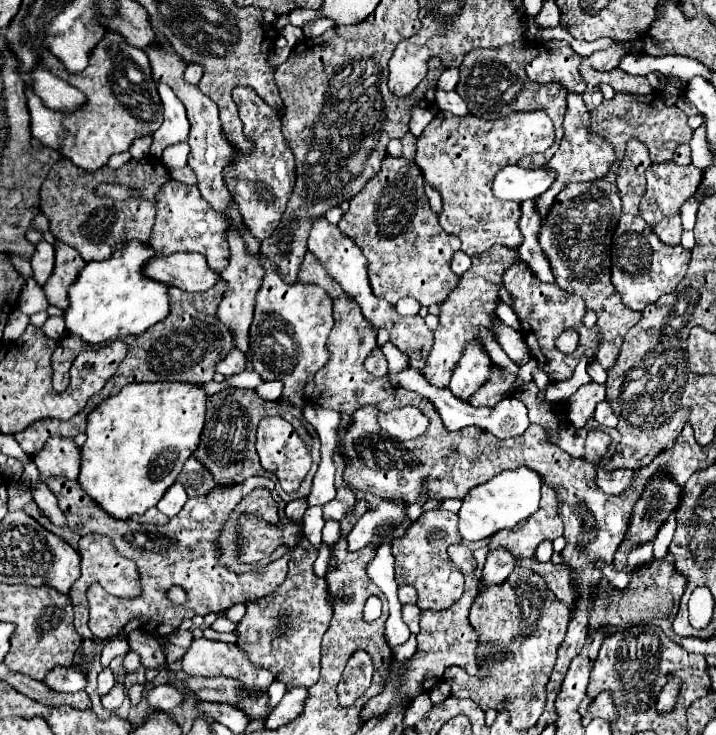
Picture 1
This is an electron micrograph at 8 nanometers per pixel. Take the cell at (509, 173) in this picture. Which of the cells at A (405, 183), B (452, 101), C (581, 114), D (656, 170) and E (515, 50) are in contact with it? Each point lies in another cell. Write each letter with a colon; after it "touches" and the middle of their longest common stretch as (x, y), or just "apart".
A: apart
B: apart
C: touches (550, 184)
D: apart
E: touches (527, 167)

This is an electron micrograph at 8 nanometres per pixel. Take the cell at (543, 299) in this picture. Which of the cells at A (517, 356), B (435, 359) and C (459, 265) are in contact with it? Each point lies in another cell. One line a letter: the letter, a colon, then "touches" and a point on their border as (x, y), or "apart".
A: touches (526, 343)
B: touches (506, 269)
C: apart

